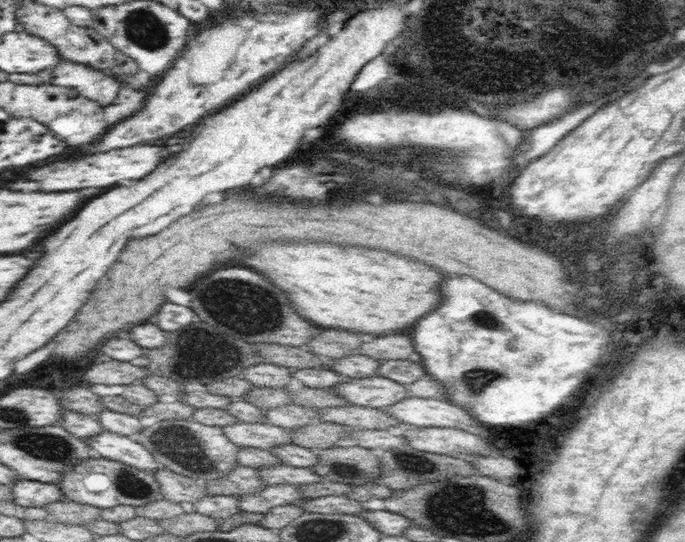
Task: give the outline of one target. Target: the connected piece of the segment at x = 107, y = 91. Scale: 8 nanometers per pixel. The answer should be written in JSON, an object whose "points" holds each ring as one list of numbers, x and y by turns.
{"points":[[64,59,58,64,58,68,46,68,44,72,36,73,36,76,44,78,46,84,76,88,80,96,96,100,102,106,114,102,120,90,120,84,108,74]]}

